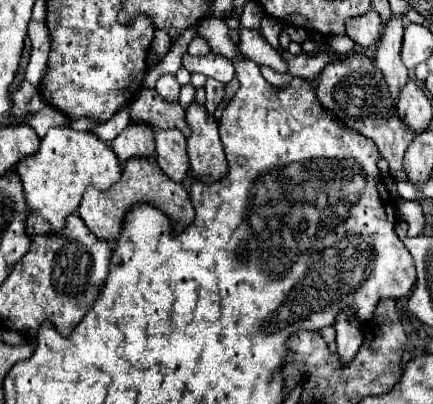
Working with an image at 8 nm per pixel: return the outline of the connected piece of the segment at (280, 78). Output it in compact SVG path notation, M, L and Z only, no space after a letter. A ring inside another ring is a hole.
M261 67L261 73L263 73L263 77L265 77L269 83L273 83L275 87L281 87L281 85L289 83L289 79L293 79L289 73L275 73L271 67Z

